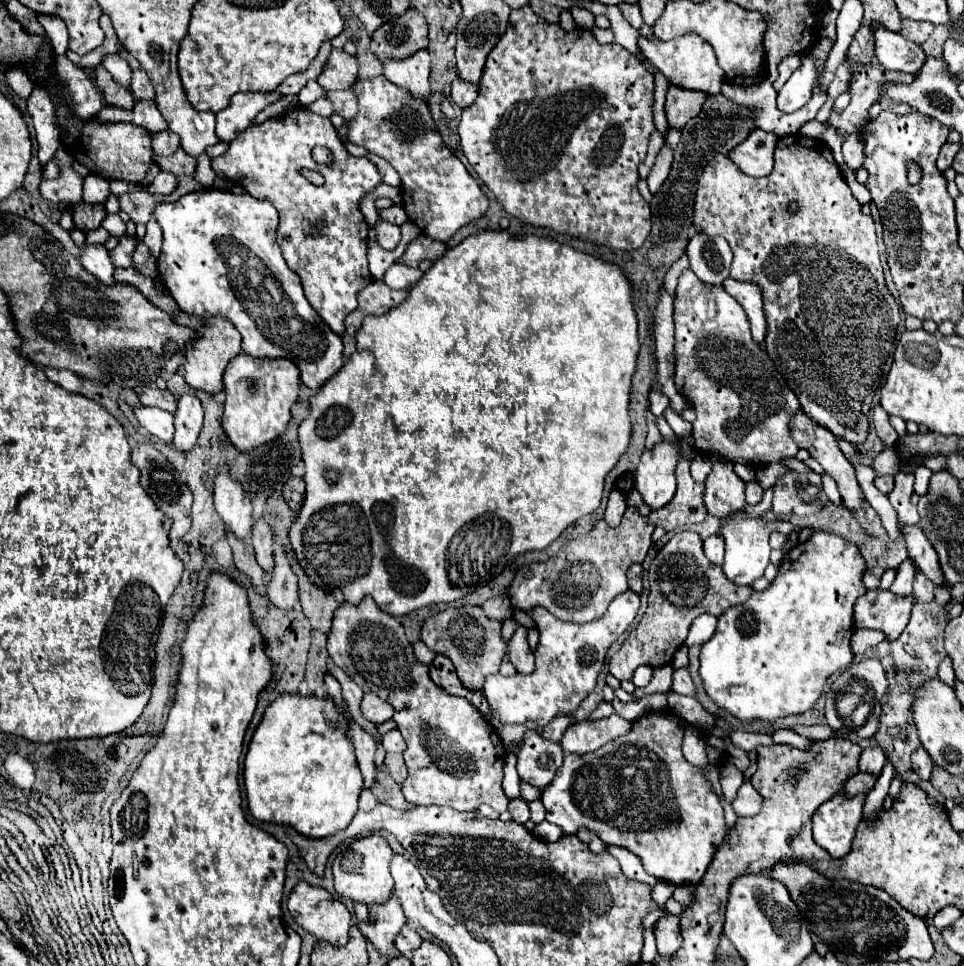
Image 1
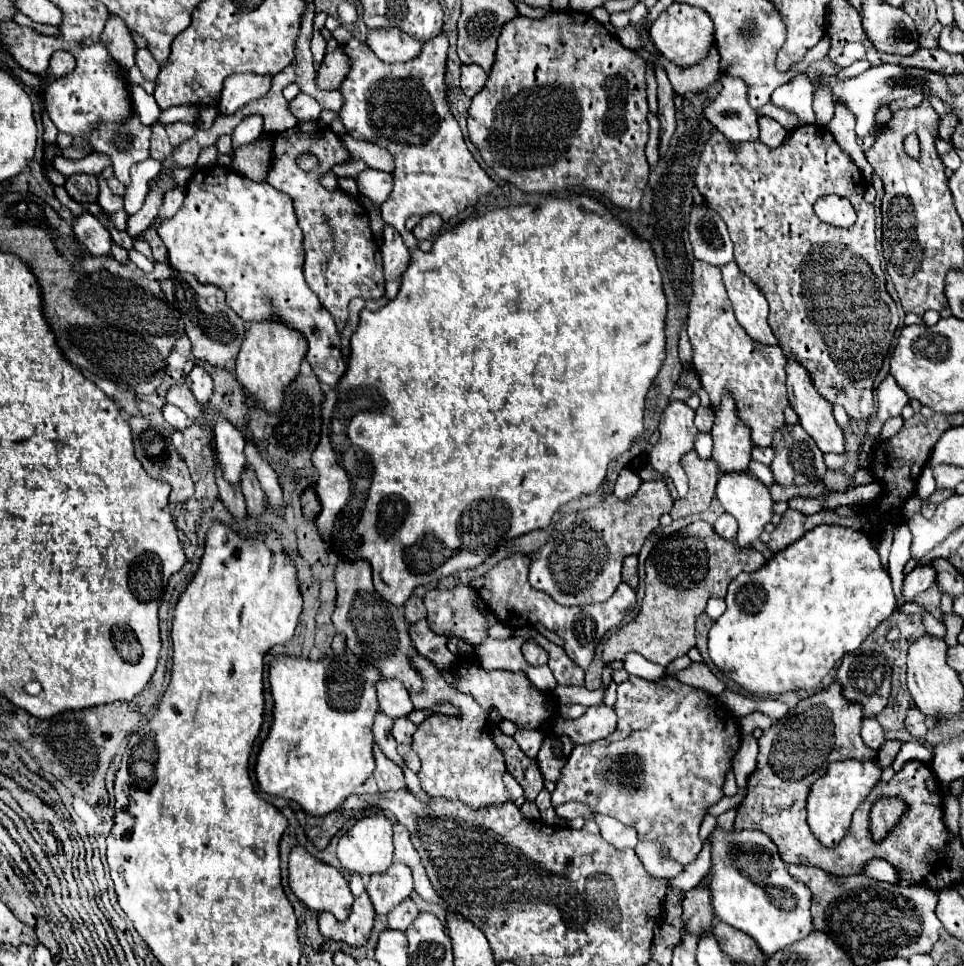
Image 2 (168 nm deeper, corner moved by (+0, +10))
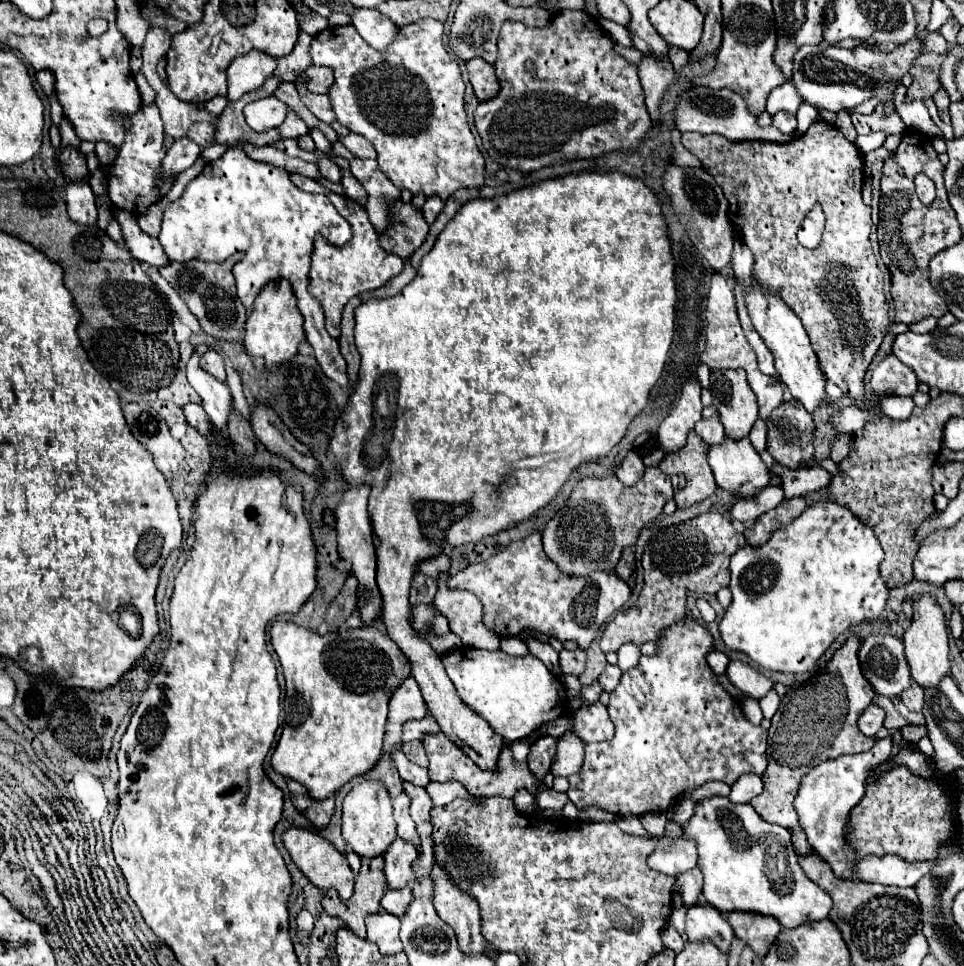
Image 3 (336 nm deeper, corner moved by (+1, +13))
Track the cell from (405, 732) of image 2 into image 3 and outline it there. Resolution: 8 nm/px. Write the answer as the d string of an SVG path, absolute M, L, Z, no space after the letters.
M425 716L423 720L409 720L403 726L403 742L411 742L411 740L423 740L427 734L439 732L439 724L437 720L433 720L433 716Z

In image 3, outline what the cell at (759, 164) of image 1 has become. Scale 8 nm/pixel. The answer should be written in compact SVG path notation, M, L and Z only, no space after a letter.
M777 112L773 116L773 126L785 134L793 134L797 130L797 118L791 112Z

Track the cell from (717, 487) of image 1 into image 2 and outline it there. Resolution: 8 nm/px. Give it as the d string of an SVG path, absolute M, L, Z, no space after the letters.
M728 395L722 399L722 405L716 413L718 415L710 431L714 439L712 459L718 465L720 473L742 473L748 469L750 463L750 431L736 417L734 401Z

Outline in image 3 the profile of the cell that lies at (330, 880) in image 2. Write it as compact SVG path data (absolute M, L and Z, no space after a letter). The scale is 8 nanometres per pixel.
M289 828L283 832L283 844L287 848L287 852L291 854L293 862L301 868L301 872L319 888L319 890L329 890L329 888L337 888L339 896L343 900L349 900L353 894L353 872L351 866L345 858L345 854L341 854L327 838L323 838L319 832L315 830L307 830L307 828Z

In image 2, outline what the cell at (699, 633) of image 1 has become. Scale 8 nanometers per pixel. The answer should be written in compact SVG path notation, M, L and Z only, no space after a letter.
M710 599L708 605L706 605L706 615L708 615L712 621L716 621L724 611L726 611L724 599Z

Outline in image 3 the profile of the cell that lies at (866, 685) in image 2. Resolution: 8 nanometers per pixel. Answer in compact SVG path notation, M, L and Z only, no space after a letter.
M873 634L861 644L859 662L877 694L895 698L909 688L911 672L903 648L901 638L883 634Z

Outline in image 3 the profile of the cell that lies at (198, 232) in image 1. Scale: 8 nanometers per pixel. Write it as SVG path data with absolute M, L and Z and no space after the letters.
M229 146L227 152L205 166L205 170L189 182L181 198L177 198L165 212L163 212L163 224L159 232L159 242L165 248L165 254L169 260L185 262L185 260L205 260L205 262L225 262L233 254L243 254L241 260L233 266L233 274L237 280L237 294L247 310L251 310L253 300L257 298L259 290L277 278L287 278L293 286L293 292L299 302L299 310L305 318L305 336L309 344L315 350L315 358L321 364L321 370L325 376L329 376L339 386L347 386L347 362L339 352L339 342L329 336L325 330L323 310L319 302L307 292L309 282L309 268L311 268L311 254L313 254L313 240L317 234L325 236L331 244L343 246L351 240L351 228L347 220L335 210L335 206L329 202L327 196L321 194L307 194L301 192L291 180L289 172L285 168L257 162L249 158L241 148Z

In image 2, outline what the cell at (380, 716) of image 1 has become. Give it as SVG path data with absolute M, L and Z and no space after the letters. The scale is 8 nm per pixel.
M396 679L378 681L376 683L376 693L378 693L380 711L386 713L390 719L406 717L414 709L406 687Z

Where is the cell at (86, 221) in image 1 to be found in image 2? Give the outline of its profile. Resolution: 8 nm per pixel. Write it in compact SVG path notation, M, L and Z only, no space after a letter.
M72 175L66 179L68 195L78 203L96 203L98 199L98 179L90 175Z

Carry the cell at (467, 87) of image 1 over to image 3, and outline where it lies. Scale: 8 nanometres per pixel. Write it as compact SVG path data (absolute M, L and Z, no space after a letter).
M473 58L467 62L467 72L469 72L469 80L473 84L473 90L481 102L491 100L501 90L501 84L495 76L495 68L489 62L485 62L481 58Z

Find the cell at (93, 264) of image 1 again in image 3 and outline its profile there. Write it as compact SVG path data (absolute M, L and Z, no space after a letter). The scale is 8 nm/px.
M75 180L73 184L65 184L65 202L69 218L77 224L97 224L97 208L95 208L95 194L87 180Z

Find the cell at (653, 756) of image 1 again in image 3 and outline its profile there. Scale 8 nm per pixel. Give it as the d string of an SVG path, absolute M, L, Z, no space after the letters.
M685 616L663 630L653 656L641 656L635 668L623 672L607 706L615 724L613 740L587 744L581 772L569 778L571 786L567 796L579 810L587 806L601 806L617 816L667 812L679 794L699 788L709 780L721 780L731 786L743 774L753 772L761 776L765 772L767 730L751 724L743 716L741 704L717 682L717 676L705 662L705 656L713 650L713 636L707 626L693 616Z

